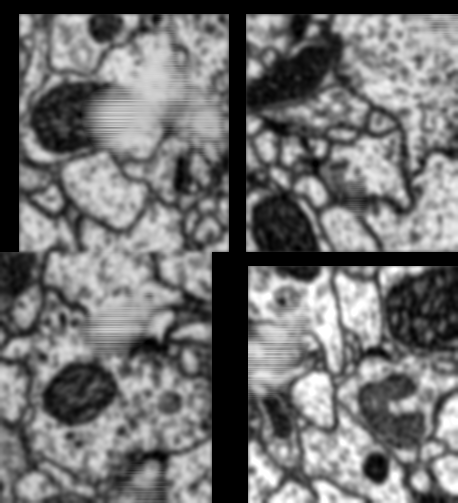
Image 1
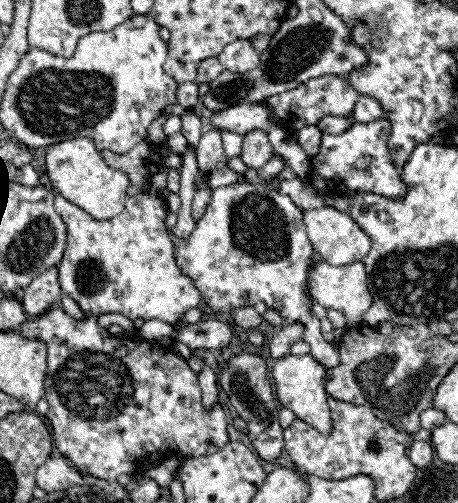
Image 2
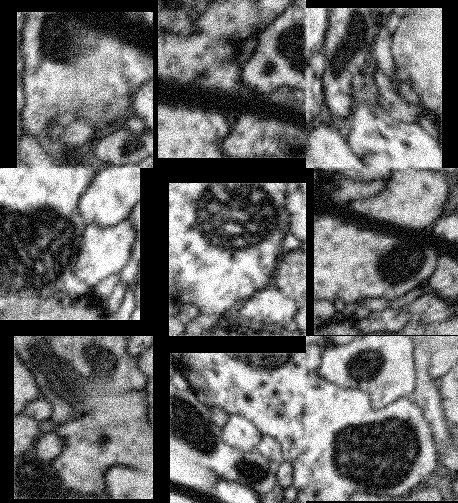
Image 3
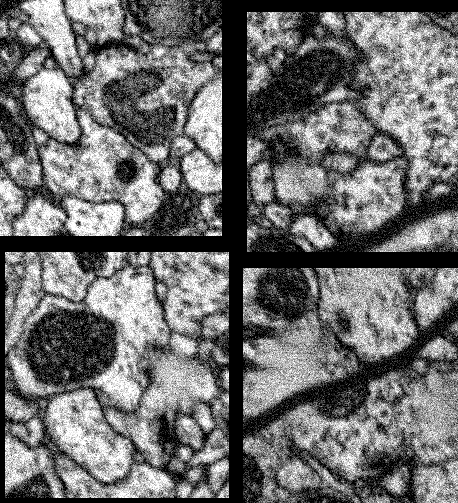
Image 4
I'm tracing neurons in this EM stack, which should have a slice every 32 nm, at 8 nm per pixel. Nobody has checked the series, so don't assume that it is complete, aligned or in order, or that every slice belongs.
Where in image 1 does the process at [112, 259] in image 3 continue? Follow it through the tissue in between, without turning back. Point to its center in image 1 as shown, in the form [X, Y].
[360, 307]

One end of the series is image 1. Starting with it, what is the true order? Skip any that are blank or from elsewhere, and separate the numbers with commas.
1, 4, 2, 3

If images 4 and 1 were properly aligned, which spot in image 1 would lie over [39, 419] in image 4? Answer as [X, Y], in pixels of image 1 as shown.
[55, 183]

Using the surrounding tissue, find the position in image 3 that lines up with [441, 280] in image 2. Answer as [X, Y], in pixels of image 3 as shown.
[8, 251]

